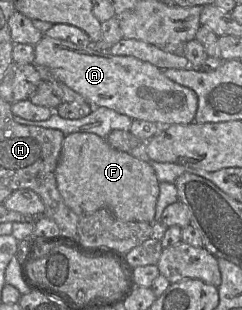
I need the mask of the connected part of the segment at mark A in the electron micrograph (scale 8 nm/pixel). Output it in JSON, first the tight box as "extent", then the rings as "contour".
{"extent":[33,35,198,126],"contour":[[[44,35],[34,46],[33,64],[47,70],[52,77],[82,95],[94,107],[110,108],[133,120],[153,122],[159,126],[195,122],[198,108],[196,93],[170,80],[158,67],[133,56],[114,56],[96,49],[96,43],[80,47],[67,40]]]}

